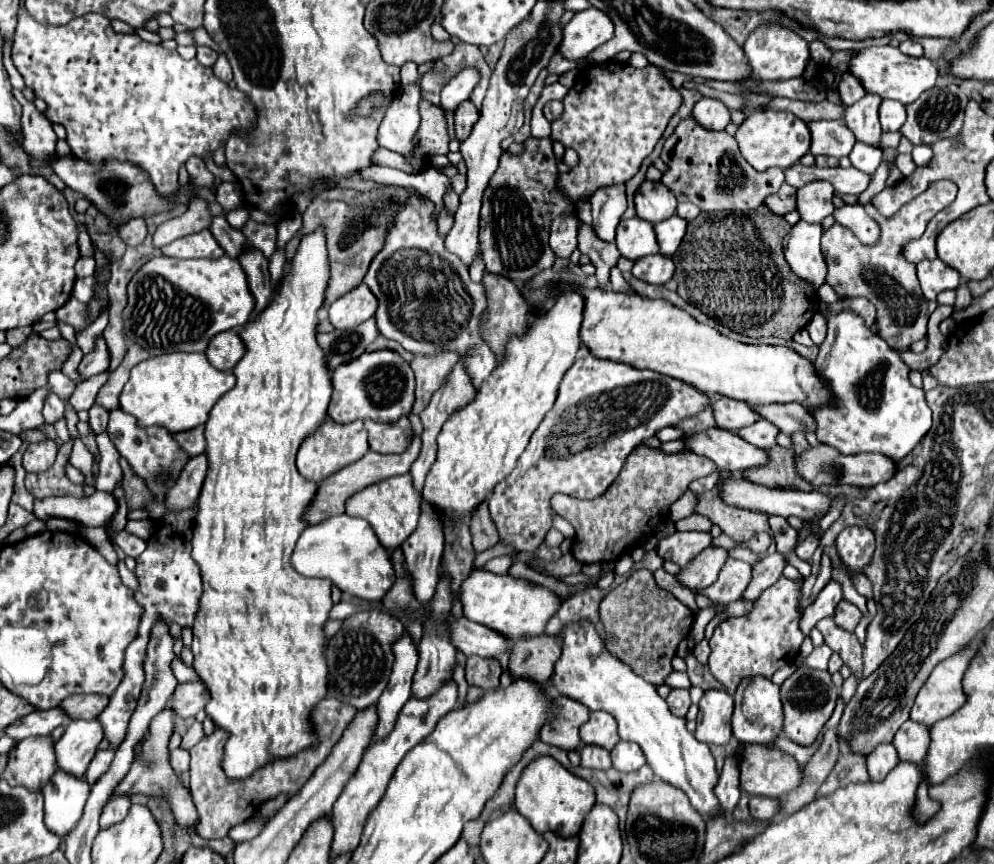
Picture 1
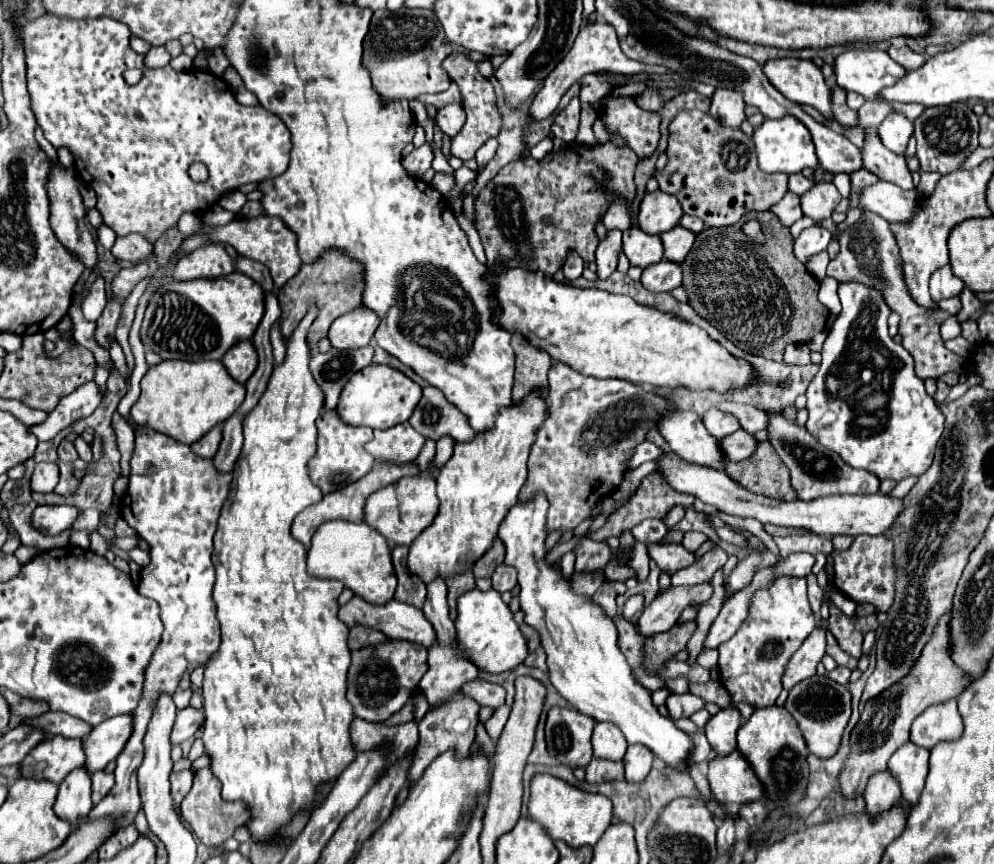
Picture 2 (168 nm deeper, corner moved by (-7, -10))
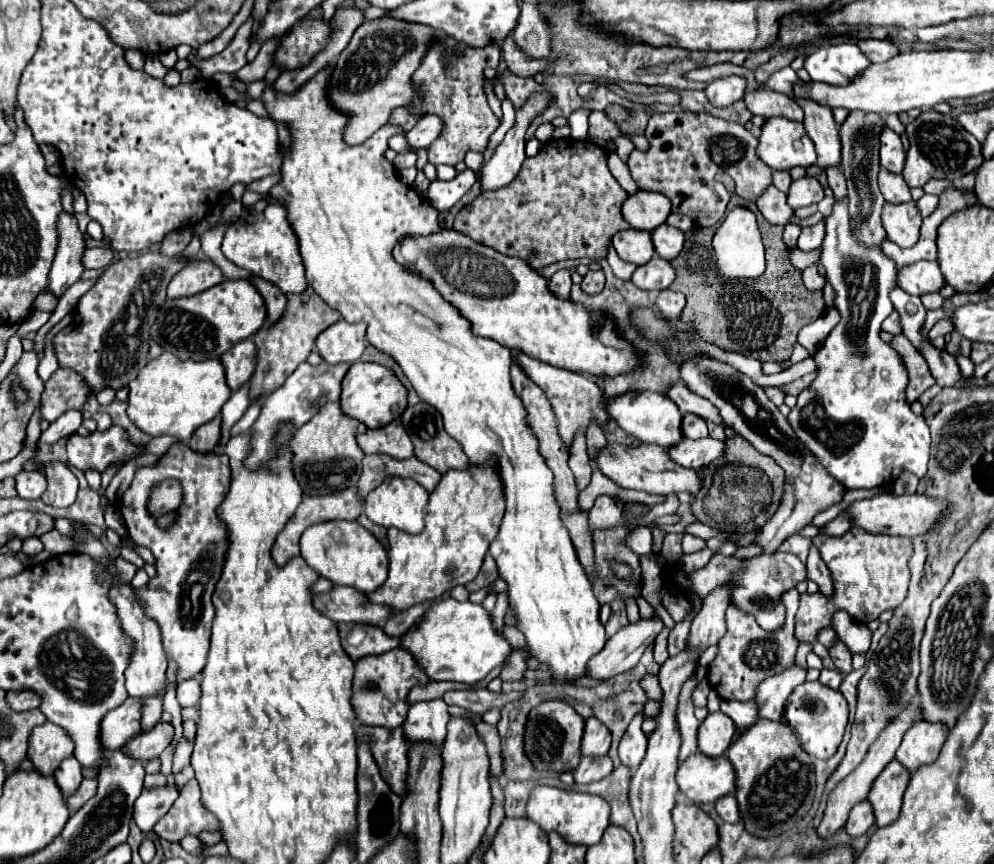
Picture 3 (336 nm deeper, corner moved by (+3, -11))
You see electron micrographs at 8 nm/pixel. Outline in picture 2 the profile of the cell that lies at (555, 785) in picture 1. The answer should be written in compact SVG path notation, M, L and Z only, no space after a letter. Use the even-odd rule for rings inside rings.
M537 774L531 778L529 816L545 828L551 840L563 840L571 848L595 846L611 824L611 800L603 794L583 792L551 774Z

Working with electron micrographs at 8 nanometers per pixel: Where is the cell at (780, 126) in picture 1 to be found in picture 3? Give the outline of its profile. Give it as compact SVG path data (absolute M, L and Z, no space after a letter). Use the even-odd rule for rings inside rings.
M771 117L761 129L757 155L775 171L787 171L791 167L809 167L817 161L815 145L805 133L803 123Z

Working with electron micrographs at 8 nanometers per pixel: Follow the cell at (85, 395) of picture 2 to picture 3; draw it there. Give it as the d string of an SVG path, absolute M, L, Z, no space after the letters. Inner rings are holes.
M67 411L55 423L51 423L47 431L41 433L39 441L47 443L47 445L55 445L59 439L77 433L77 429L81 427L81 423L83 423L83 417L81 417L79 411Z

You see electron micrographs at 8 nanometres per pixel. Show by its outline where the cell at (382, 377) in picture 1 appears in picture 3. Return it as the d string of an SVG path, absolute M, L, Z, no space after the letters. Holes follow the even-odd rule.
M357 361L349 367L349 371L343 379L341 407L347 415L359 419L369 429L377 429L381 425L387 425L393 419L401 417L401 413L407 407L407 389L403 387L403 383L395 377L395 373L391 369L377 365L377 363Z

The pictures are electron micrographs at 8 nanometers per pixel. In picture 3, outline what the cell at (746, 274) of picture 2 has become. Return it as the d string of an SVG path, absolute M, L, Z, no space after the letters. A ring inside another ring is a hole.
M783 225L761 227L767 269L759 279L741 283L719 283L713 273L713 247L711 237L715 227L699 229L685 237L685 245L677 259L671 261L677 271L677 279L671 289L681 291L687 297L687 305L681 313L681 321L691 321L705 341L711 341L723 349L731 349L759 361L785 361L797 343L797 333L819 319L825 313L825 301L821 291L805 289L801 271L789 261L789 249L783 243Z

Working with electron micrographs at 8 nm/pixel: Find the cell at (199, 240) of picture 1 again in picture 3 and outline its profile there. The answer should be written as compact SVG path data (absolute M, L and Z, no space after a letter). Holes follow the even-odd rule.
M209 259L191 261L169 283L167 297L169 299L191 297L213 285L219 285L221 281L223 281L223 273L213 261L209 261Z

